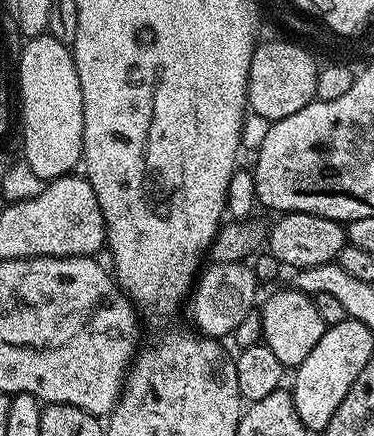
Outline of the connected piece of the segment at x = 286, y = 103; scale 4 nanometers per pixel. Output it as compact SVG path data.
M271 46L258 51L254 61L254 69L248 78L246 102L249 110L255 115L271 121L292 117L292 113L300 113L304 105L315 102L316 76L311 60L295 47Z

